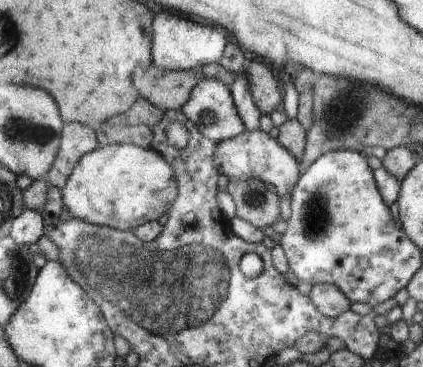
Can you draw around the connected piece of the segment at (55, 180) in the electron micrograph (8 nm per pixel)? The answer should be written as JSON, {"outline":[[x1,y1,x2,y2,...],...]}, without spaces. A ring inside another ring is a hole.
{"outline":[[66,124,63,128,63,143,55,166,48,176,51,184,64,190,79,164,79,160,98,148,92,127,84,124]]}

